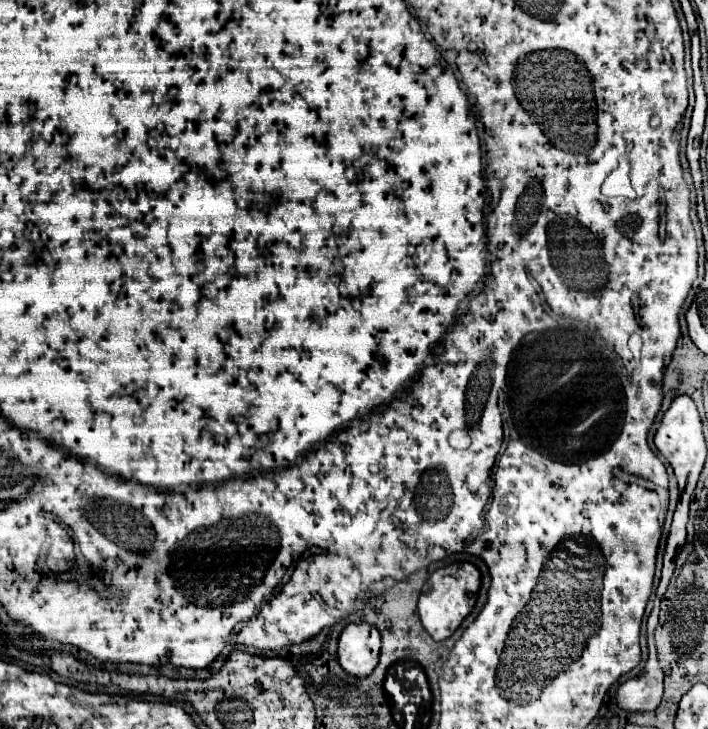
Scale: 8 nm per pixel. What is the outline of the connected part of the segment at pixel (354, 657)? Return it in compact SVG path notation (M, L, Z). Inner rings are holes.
M350 623L344 627L338 643L338 661L346 673L366 677L378 663L380 631L370 623Z

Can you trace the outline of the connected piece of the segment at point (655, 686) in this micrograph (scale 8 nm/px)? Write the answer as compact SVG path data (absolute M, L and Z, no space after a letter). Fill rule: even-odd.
M648 645L648 647L650 647L650 657L646 661L644 675L636 679L628 679L616 691L616 703L624 711L640 711L640 713L654 711L662 701L664 673L658 665L656 647L654 645Z

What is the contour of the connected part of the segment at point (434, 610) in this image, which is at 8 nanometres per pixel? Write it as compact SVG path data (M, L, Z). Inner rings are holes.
M452 563L448 567L436 569L430 575L430 579L422 587L418 611L420 611L422 625L432 635L432 639L436 639L436 641L448 639L460 627L464 617L476 605L478 589L480 589L480 571L472 563Z

